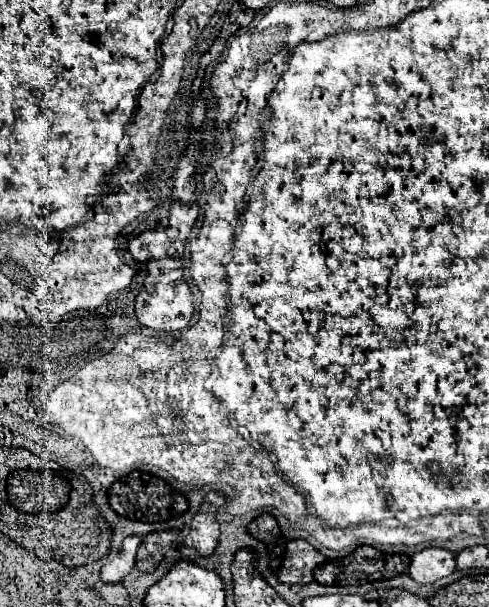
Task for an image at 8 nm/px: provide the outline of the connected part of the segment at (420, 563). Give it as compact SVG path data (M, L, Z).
M428 547L412 557L410 577L418 583L434 583L456 571L456 555L448 549Z

